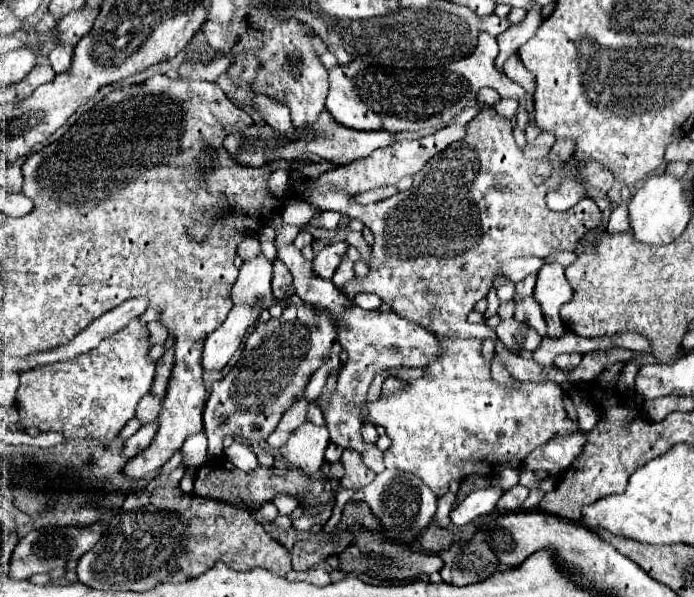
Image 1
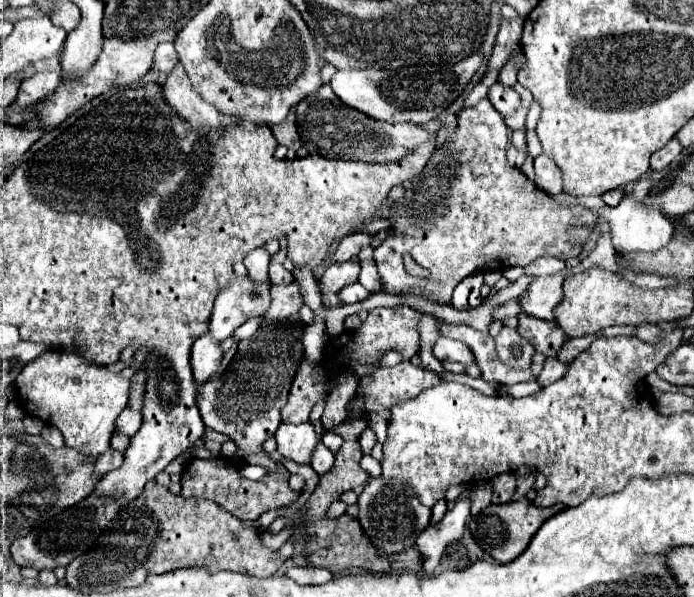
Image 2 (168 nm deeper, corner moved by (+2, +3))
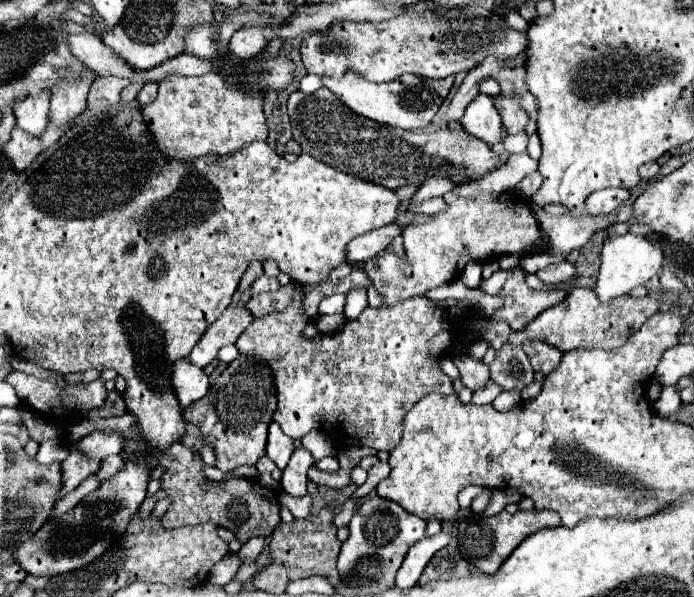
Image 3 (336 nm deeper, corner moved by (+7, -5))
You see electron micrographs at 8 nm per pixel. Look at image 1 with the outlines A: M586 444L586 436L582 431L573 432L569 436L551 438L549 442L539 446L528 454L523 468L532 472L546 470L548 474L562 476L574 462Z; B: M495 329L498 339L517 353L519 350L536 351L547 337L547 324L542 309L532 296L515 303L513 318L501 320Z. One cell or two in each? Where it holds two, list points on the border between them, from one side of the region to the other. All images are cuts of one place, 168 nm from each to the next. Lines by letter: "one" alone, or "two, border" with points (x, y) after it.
A: one
B: two, border (513, 318), (524, 322), (542, 338)

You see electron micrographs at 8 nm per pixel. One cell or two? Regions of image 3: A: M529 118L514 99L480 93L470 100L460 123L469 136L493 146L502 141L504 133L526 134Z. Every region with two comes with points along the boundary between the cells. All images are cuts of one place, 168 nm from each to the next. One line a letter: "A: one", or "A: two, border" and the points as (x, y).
A: two, border (494, 96), (500, 114), (504, 132)

